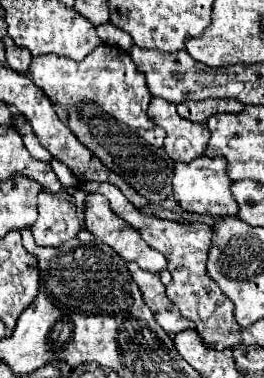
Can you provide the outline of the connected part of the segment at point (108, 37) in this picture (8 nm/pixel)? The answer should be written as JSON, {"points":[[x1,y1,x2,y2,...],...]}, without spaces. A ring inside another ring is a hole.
{"points":[[107,21,107,23,103,23,103,25,97,25,95,31,97,31,97,35,101,37,103,43,115,45,115,47,119,47,119,49,123,49,123,51,131,51,131,47,135,45,133,39,127,37,127,33,125,33,123,29,119,29,117,25,113,25,111,21]]}

